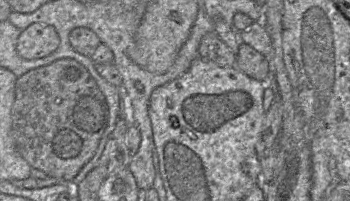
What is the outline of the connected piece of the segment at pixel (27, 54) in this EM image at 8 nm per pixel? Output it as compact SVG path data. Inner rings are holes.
M33 23L20 32L16 51L25 60L35 60L52 54L59 44L60 39L53 26Z

